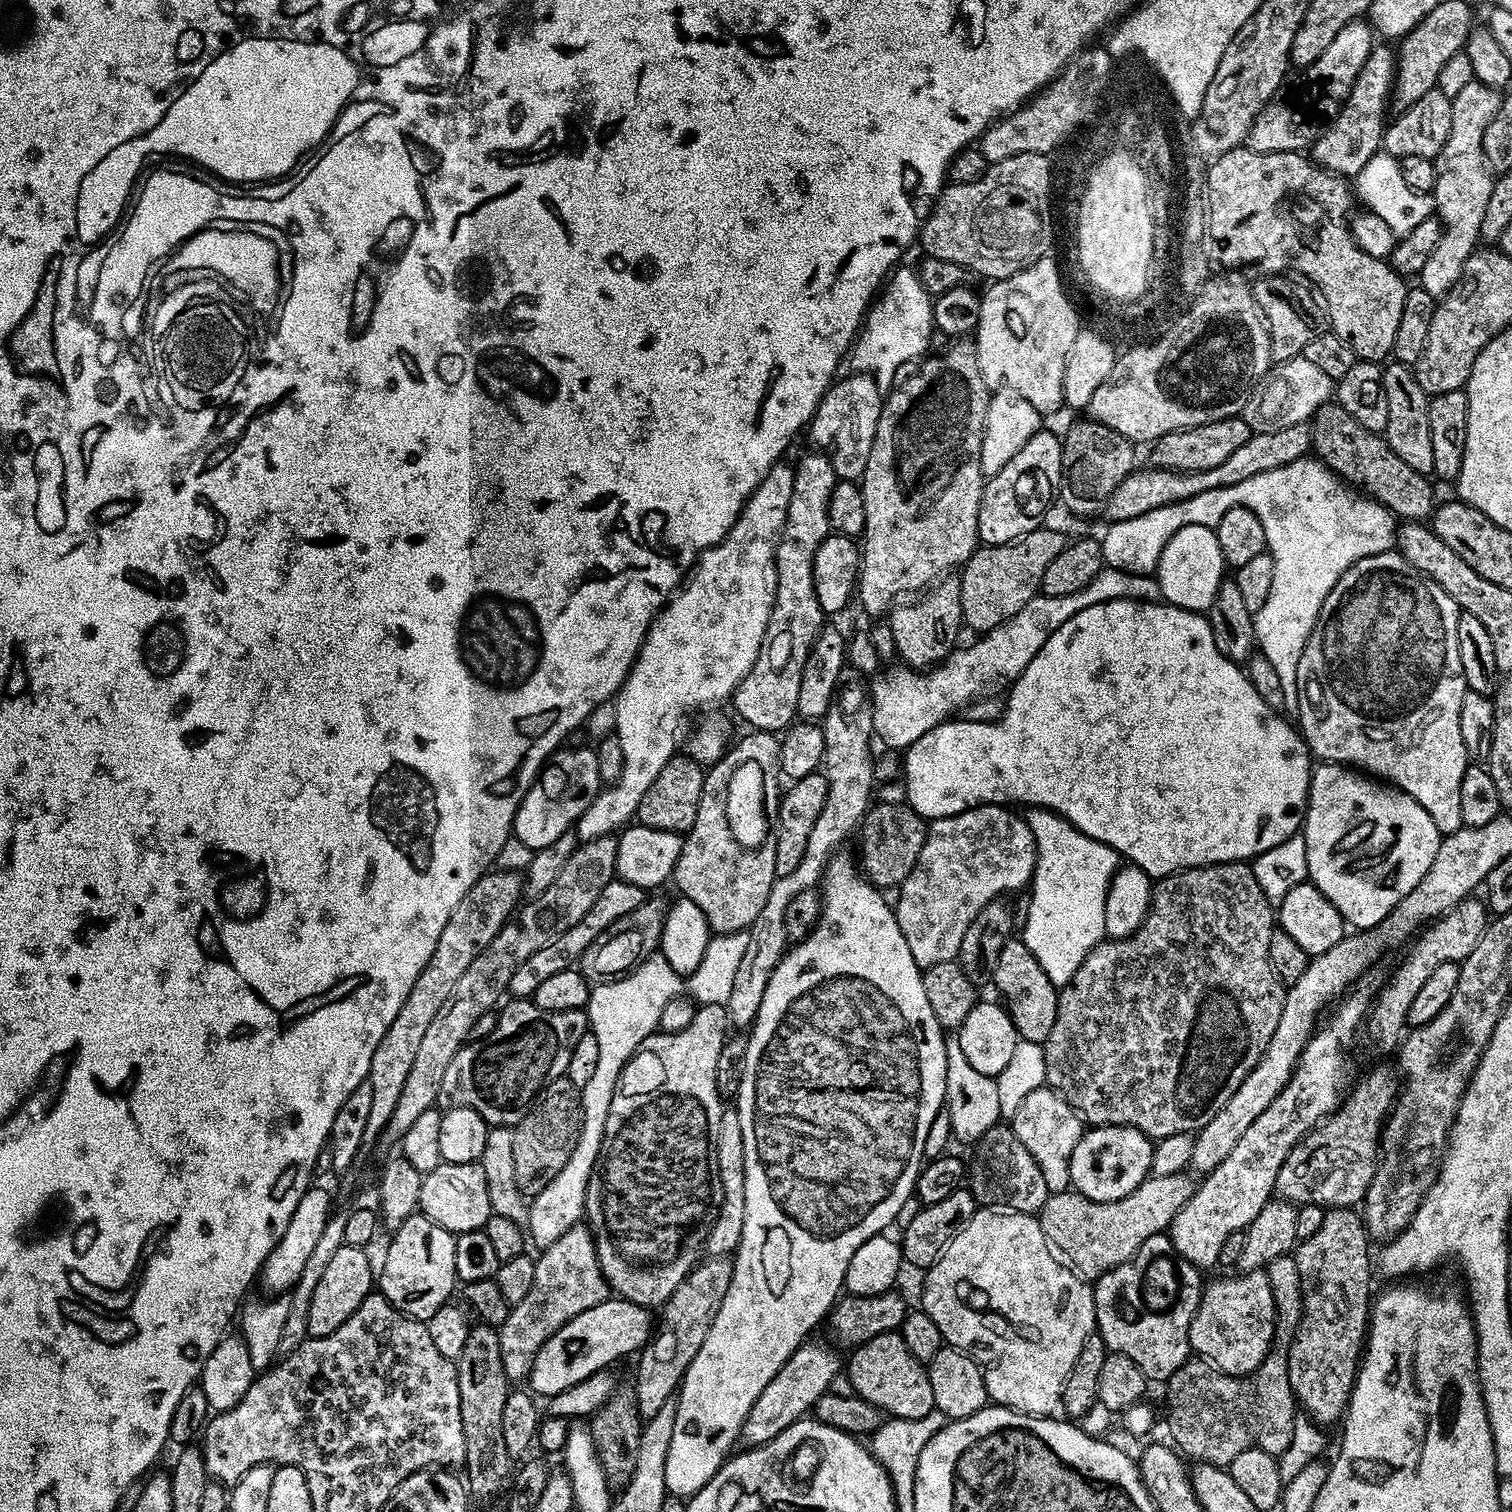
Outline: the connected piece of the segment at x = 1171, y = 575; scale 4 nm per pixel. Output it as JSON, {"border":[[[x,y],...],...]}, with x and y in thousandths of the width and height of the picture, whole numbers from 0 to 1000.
{"border":[[[791,346],[780,348],[771,358],[765,371],[767,394],[772,399],[784,403],[800,404],[811,381],[810,366],[804,350]]]}

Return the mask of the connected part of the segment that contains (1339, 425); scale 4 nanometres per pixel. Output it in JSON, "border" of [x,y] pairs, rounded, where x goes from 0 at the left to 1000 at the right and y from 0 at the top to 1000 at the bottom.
{"border":[[[872,272],[869,276],[870,301],[884,314],[890,315],[903,322],[901,323],[908,330],[919,336],[921,341],[927,343],[931,343],[933,345],[945,343],[950,336],[947,319],[930,308],[925,300],[922,300],[915,288],[902,283],[893,274],[883,274],[877,272]]]}

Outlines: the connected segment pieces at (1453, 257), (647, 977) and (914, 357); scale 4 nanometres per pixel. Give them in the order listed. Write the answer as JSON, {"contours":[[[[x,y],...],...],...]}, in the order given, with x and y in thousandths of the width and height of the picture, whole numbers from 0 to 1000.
{"contours":[[[[975,52],[960,65],[959,89],[957,89],[954,99],[948,104],[950,110],[947,130],[954,153],[944,169],[944,173],[938,181],[940,190],[948,197],[954,197],[963,188],[969,173],[978,161],[979,147],[987,126],[985,112],[980,97],[982,84],[991,71],[991,68],[986,63],[986,60]]],[[[436,631],[428,632],[424,638],[421,638],[417,643],[411,645],[409,647],[405,647],[403,651],[397,651],[391,654],[389,657],[389,663],[388,669],[390,682],[393,687],[396,687],[396,702],[393,705],[392,712],[384,723],[385,731],[386,732],[386,744],[384,748],[384,753],[389,754],[393,753],[392,756],[397,757],[399,754],[399,745],[401,745],[401,737],[402,736],[402,728],[405,727],[407,720],[407,714],[410,712],[410,709],[413,707],[413,703],[421,696],[423,690],[432,683],[435,682],[437,671],[439,669],[439,666],[446,660],[450,656],[450,644],[446,643],[440,636],[440,634]]],[[[595,177],[589,181],[583,192],[577,198],[562,233],[563,243],[579,251],[583,258],[589,257],[593,246],[608,239],[614,232],[614,227],[618,222],[618,198],[611,191],[612,186],[604,178],[603,181],[601,177]]]]}

